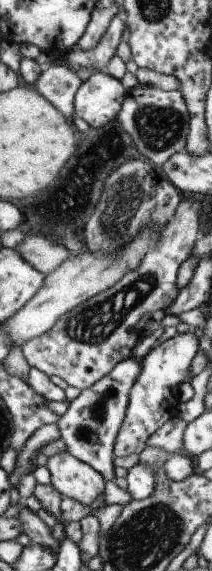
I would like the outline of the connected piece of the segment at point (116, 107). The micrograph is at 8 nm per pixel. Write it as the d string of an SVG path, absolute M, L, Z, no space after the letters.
M104 70L96 71L76 93L77 116L90 128L99 129L118 118L127 96L128 92L120 80Z

